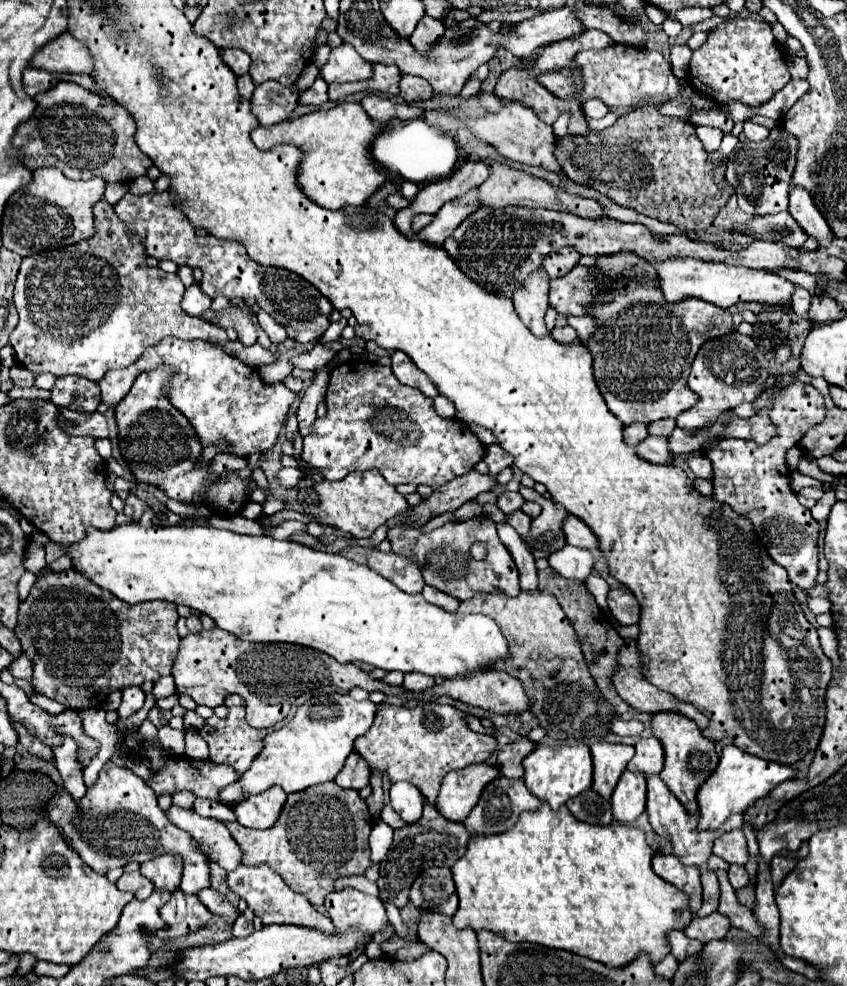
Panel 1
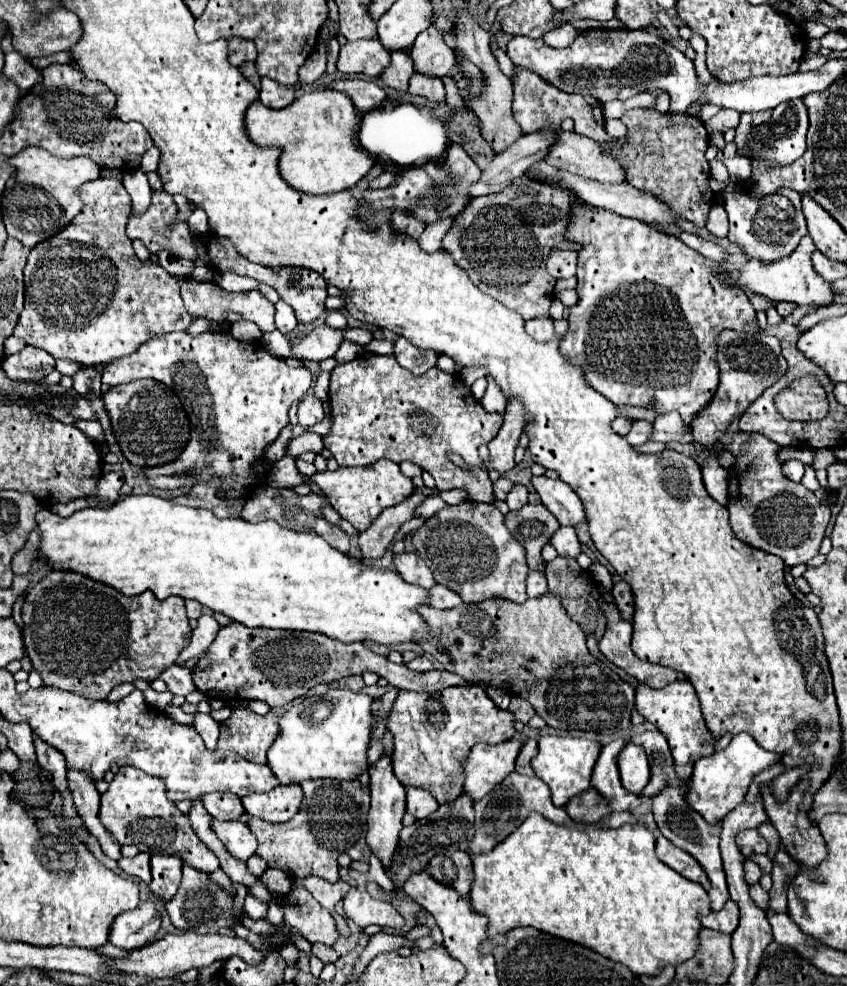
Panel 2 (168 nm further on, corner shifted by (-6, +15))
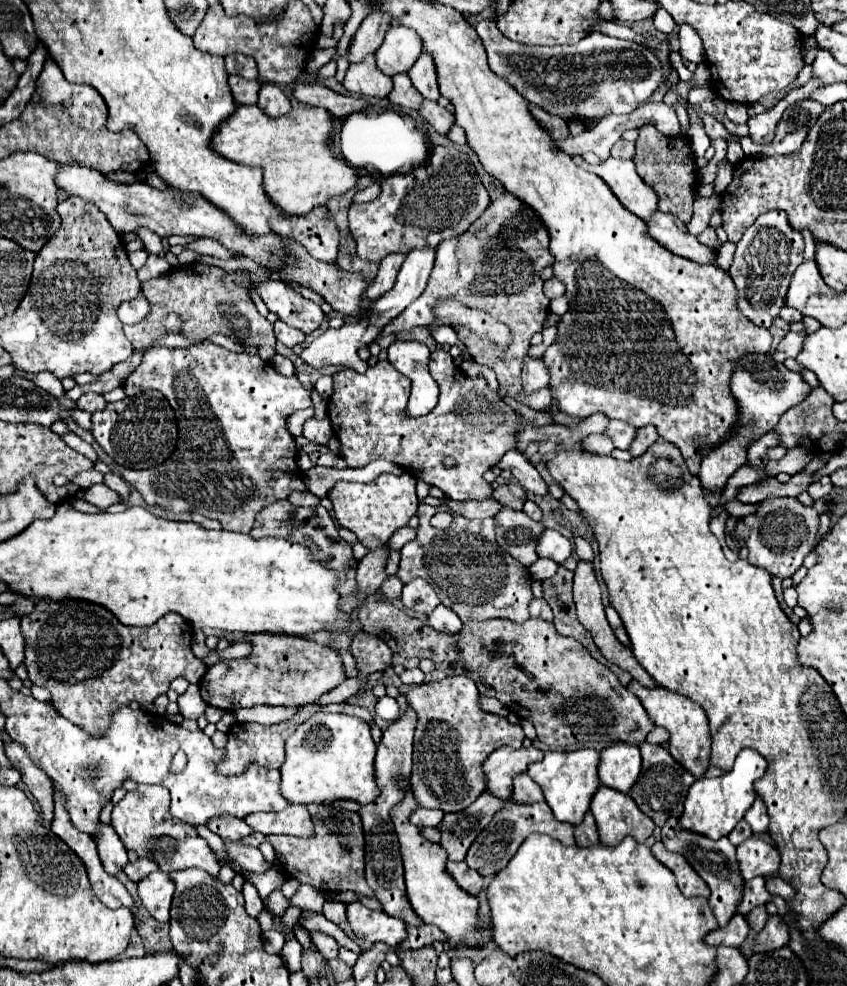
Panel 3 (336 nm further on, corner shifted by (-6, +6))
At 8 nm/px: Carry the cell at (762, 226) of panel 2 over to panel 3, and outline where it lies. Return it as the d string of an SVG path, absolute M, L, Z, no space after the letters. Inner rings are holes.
M767 212L761 214L755 224L737 242L735 260L729 268L729 276L737 288L737 308L741 314L757 326L769 328L785 306L787 290L797 266L803 262L803 236L787 226L787 214Z

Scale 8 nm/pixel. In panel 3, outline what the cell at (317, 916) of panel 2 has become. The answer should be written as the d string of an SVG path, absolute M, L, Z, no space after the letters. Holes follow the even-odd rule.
M311 932L311 940L327 960L333 960L333 958L339 956L339 946L331 936L325 936L325 934L319 934L319 932Z

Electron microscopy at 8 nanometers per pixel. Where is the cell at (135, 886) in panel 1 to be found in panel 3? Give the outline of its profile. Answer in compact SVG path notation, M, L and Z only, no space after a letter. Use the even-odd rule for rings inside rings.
M137 858L135 862L129 862L125 868L123 868L123 872L133 880L133 882L139 882L139 880L143 880L143 878L147 878L151 872L155 872L155 870L159 870L159 866L153 862L153 860L149 860L149 858Z

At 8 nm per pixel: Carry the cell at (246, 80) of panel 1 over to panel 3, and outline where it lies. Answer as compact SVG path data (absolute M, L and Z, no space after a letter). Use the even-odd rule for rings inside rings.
M229 76L229 88L231 94L239 104L257 104L257 94L261 90L261 82L257 80L245 80L241 76Z

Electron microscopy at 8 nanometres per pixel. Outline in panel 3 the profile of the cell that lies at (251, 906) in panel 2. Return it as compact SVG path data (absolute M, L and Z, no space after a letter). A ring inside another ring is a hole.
M245 882L241 894L245 896L245 908L247 908L247 914L251 914L253 918L257 918L257 914L263 910L263 900L259 898L255 886L253 886L251 882Z

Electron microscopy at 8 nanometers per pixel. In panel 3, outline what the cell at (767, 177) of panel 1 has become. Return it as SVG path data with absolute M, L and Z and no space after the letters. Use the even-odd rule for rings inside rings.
M795 102L789 106L777 126L775 140L761 146L761 154L795 154L799 152L809 128L817 122L819 114L825 110L819 102Z

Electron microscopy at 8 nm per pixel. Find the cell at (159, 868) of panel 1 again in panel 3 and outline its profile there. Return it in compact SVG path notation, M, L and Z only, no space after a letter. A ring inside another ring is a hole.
M157 870L139 882L139 898L149 914L159 922L169 922L169 906L175 884L169 882L167 872Z

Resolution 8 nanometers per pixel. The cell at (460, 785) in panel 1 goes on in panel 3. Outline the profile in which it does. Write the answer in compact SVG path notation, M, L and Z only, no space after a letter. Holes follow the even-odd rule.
M535 746L529 748L499 748L495 750L485 762L483 772L487 776L487 790L503 800L511 798L513 794L513 778L527 770L527 764L543 760L543 752Z

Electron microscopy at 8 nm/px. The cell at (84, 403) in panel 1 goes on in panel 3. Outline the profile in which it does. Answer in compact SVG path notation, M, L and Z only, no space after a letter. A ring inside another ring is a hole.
M87 392L87 394L83 394L77 402L77 408L79 410L85 410L85 412L97 412L97 410L103 410L105 406L107 406L107 402L105 402L105 398L101 396L101 394L93 394L93 392Z

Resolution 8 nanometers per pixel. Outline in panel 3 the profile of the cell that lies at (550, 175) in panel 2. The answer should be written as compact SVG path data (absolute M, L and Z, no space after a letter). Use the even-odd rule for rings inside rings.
M657 212L651 222L647 222L647 232L659 240L661 246L665 246L667 250L671 250L677 256L683 258L691 258L697 264L707 264L715 260L715 252L703 244L699 244L699 240L689 234L687 226L675 218L673 214L663 214Z

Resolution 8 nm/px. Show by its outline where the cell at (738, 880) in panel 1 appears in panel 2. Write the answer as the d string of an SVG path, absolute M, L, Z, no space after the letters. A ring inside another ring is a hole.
M747 859L747 861L745 861L745 881L747 881L749 885L753 885L753 883L759 881L759 877L761 877L761 869L759 869L759 865L757 865L755 861Z

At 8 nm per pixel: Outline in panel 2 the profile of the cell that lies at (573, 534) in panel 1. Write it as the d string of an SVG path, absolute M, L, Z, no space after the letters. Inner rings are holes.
M533 477L533 489L539 493L543 505L561 521L561 525L575 527L577 523L585 521L585 511L581 499L571 491L561 479L549 477Z

